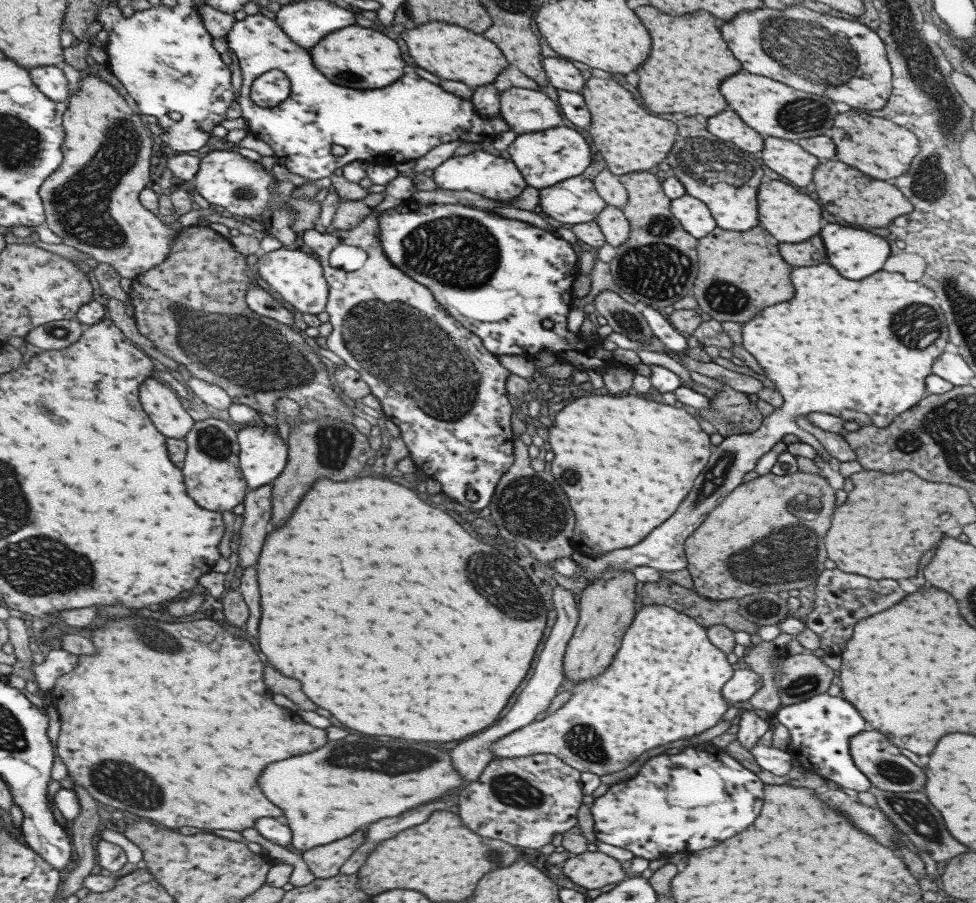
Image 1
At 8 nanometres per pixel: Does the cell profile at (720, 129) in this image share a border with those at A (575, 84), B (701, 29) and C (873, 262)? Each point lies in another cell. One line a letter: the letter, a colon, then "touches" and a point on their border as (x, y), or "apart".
A: apart
B: touches (717, 113)
C: apart

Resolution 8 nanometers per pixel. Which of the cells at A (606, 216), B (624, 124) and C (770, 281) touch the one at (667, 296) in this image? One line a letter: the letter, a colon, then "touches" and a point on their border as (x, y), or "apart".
A: touches (628, 227)
B: touches (631, 172)
C: touches (697, 266)

